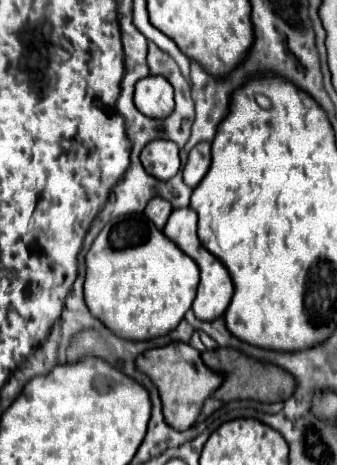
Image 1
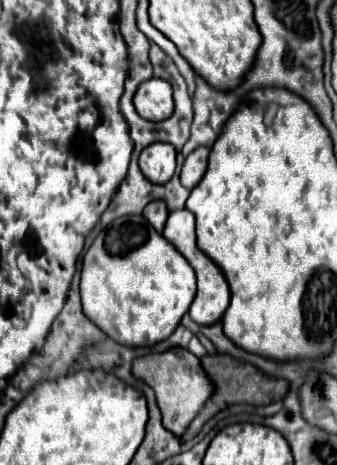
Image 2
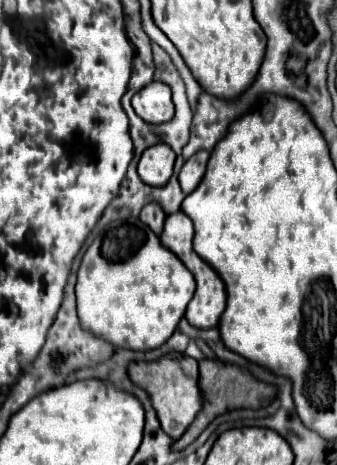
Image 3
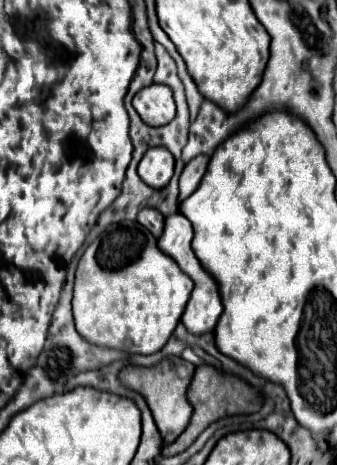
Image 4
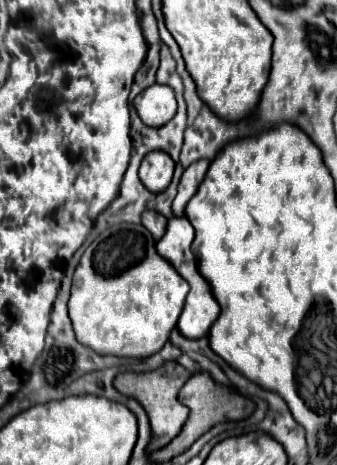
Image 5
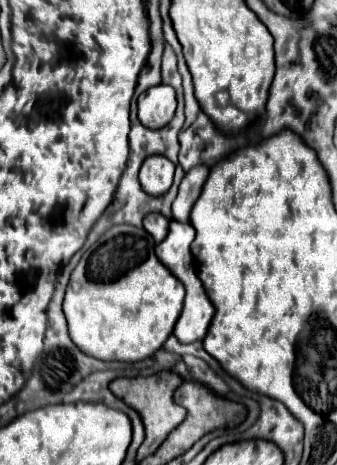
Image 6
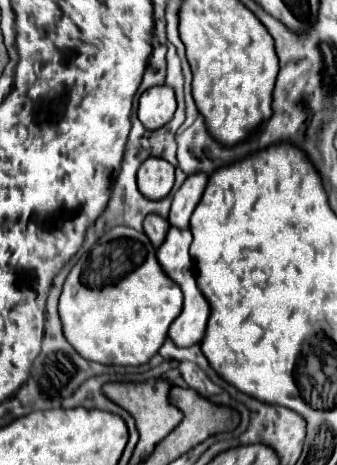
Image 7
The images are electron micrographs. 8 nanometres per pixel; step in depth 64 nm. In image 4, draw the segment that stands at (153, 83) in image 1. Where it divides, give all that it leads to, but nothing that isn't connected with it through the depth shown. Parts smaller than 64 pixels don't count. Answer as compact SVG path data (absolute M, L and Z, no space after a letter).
M150 84L142 88L134 96L132 106L140 114L140 118L150 126L164 126L176 114L172 90L164 84Z

